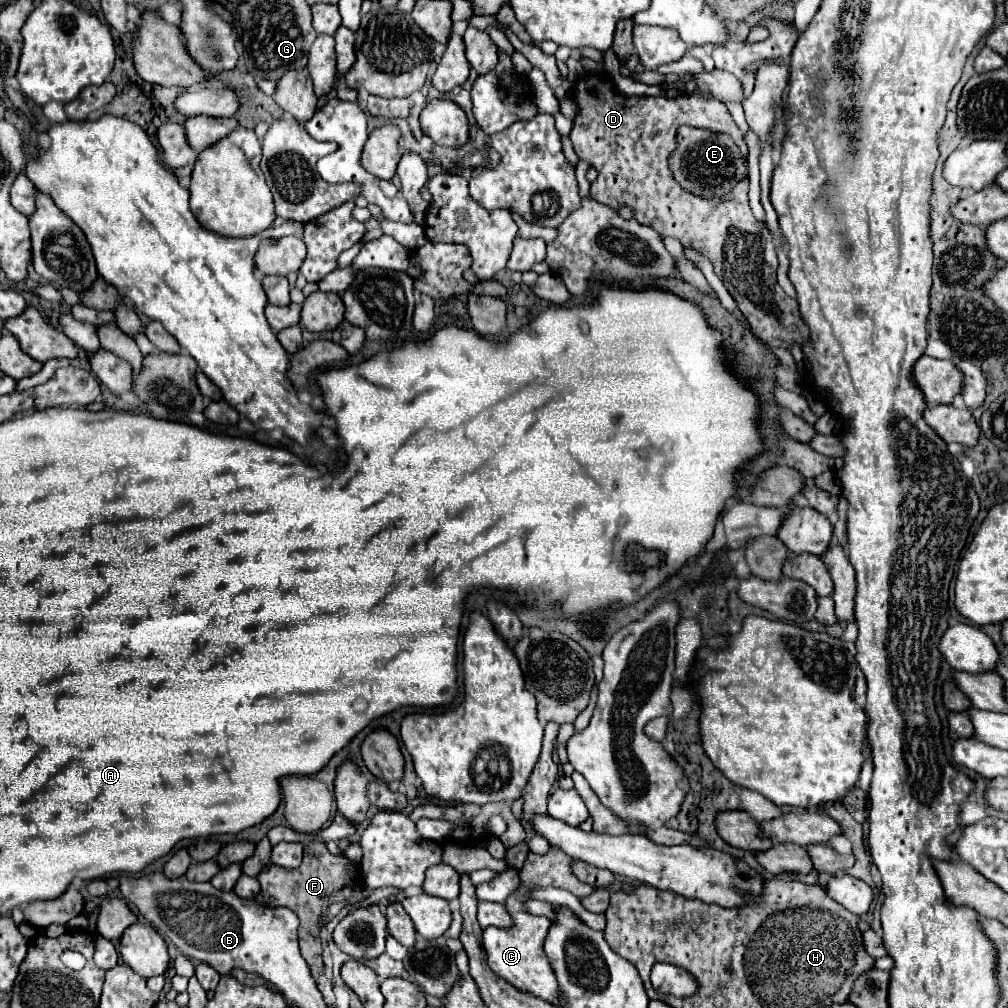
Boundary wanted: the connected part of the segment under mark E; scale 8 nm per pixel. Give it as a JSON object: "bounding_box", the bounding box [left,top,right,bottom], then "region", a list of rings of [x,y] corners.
{"bounding_box":[670,126,746,198],"region":[[[680,126],[678,130],[678,148],[670,156],[670,168],[684,190],[704,198],[726,196],[746,174],[746,166],[740,160],[740,150],[730,136],[690,126]]]}

